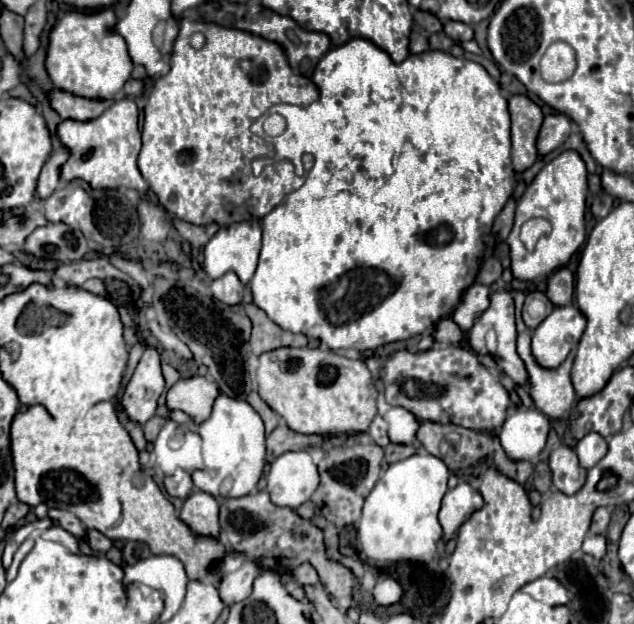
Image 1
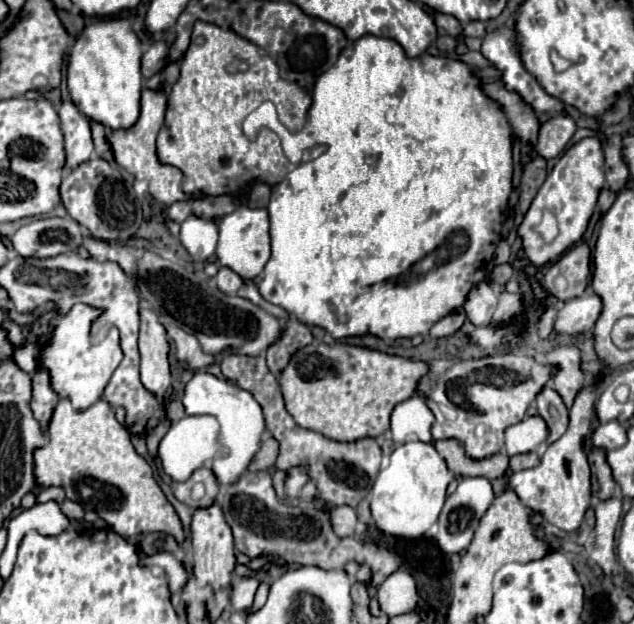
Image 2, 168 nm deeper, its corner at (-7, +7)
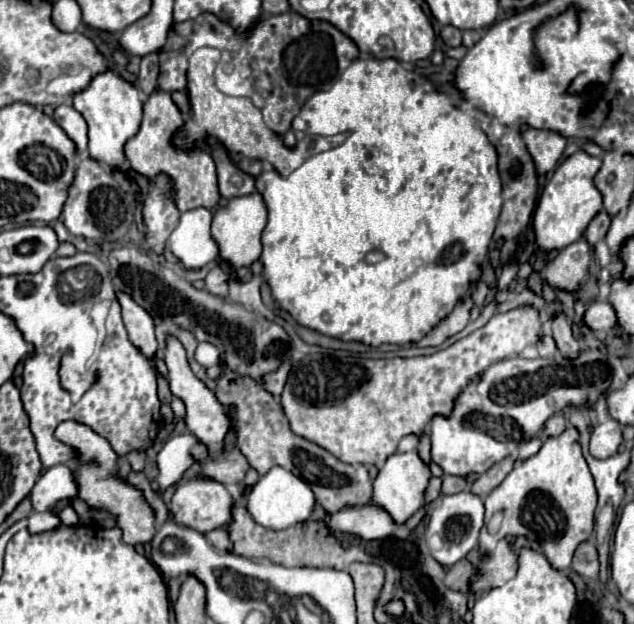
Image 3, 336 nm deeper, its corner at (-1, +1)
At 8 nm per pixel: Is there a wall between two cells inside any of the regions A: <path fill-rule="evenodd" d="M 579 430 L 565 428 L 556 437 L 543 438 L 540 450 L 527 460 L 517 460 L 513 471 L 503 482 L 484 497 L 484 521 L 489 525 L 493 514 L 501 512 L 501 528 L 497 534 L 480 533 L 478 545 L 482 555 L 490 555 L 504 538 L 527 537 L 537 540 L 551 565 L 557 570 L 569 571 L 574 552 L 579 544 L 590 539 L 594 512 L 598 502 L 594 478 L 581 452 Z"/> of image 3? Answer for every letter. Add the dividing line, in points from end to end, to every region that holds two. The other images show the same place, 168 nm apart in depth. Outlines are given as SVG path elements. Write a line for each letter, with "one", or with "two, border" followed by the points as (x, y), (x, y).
A: one

